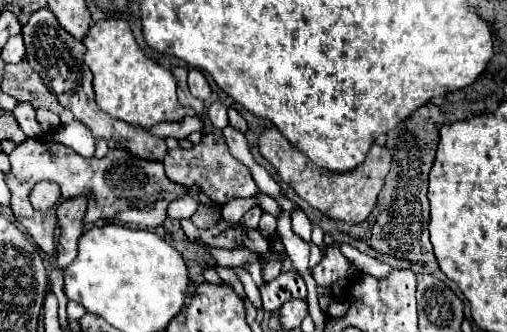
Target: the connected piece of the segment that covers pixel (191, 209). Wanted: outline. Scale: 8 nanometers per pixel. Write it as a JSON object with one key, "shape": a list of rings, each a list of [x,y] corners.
{"shape":[[[189,195],[189,197],[185,197],[185,199],[179,199],[179,201],[171,203],[171,207],[169,207],[169,217],[171,217],[171,219],[189,219],[195,211],[197,211],[197,201]]]}

